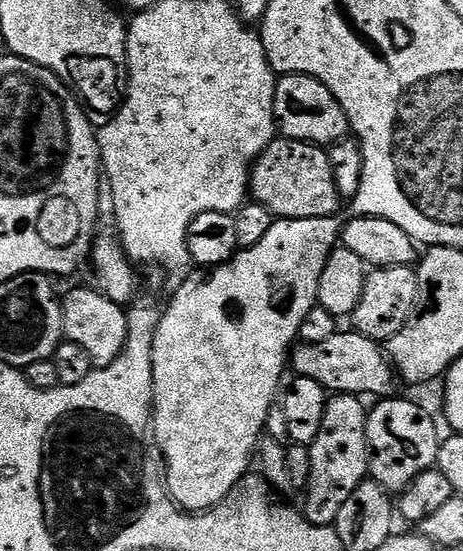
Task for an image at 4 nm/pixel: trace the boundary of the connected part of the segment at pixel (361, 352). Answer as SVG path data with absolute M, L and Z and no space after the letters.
M352 329L342 330L340 333L327 337L327 341L322 343L307 343L298 346L291 355L291 367L300 377L311 377L311 381L319 381L326 391L330 393L340 393L343 395L355 395L366 397L365 395L377 395L373 397L389 397L394 394L393 391L399 384L399 376L393 369L392 363L386 348L374 339L368 339Z

